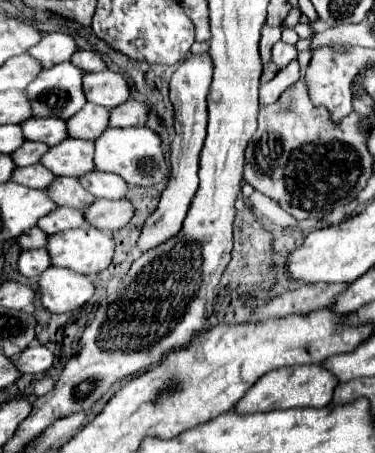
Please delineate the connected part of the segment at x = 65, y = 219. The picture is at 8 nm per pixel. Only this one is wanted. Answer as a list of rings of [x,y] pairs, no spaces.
[[[55,208],[51,214],[39,218],[37,226],[45,232],[45,234],[57,234],[63,230],[71,230],[71,228],[79,228],[83,226],[83,210],[73,210],[73,208]]]

